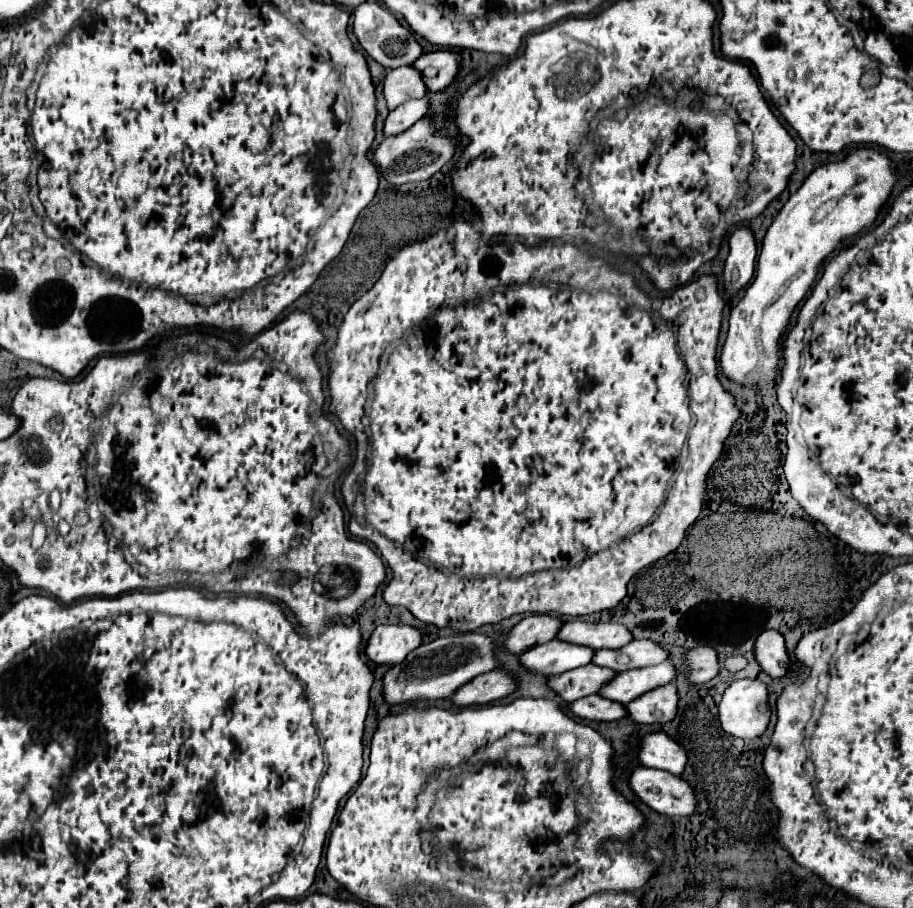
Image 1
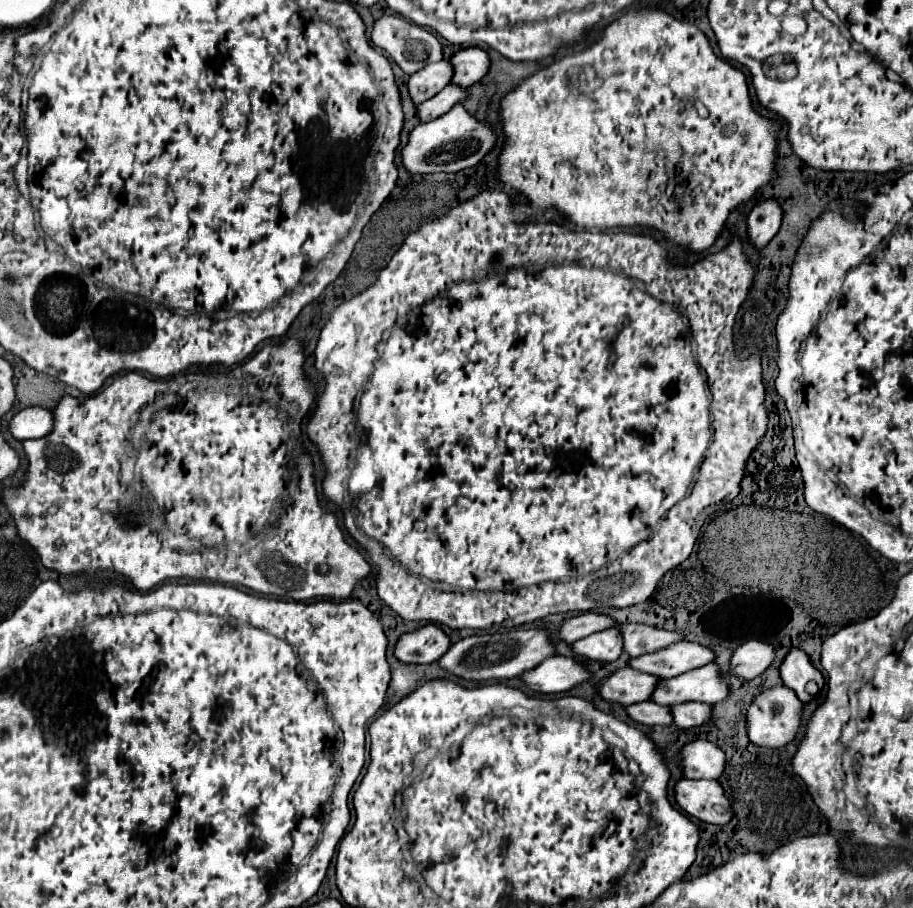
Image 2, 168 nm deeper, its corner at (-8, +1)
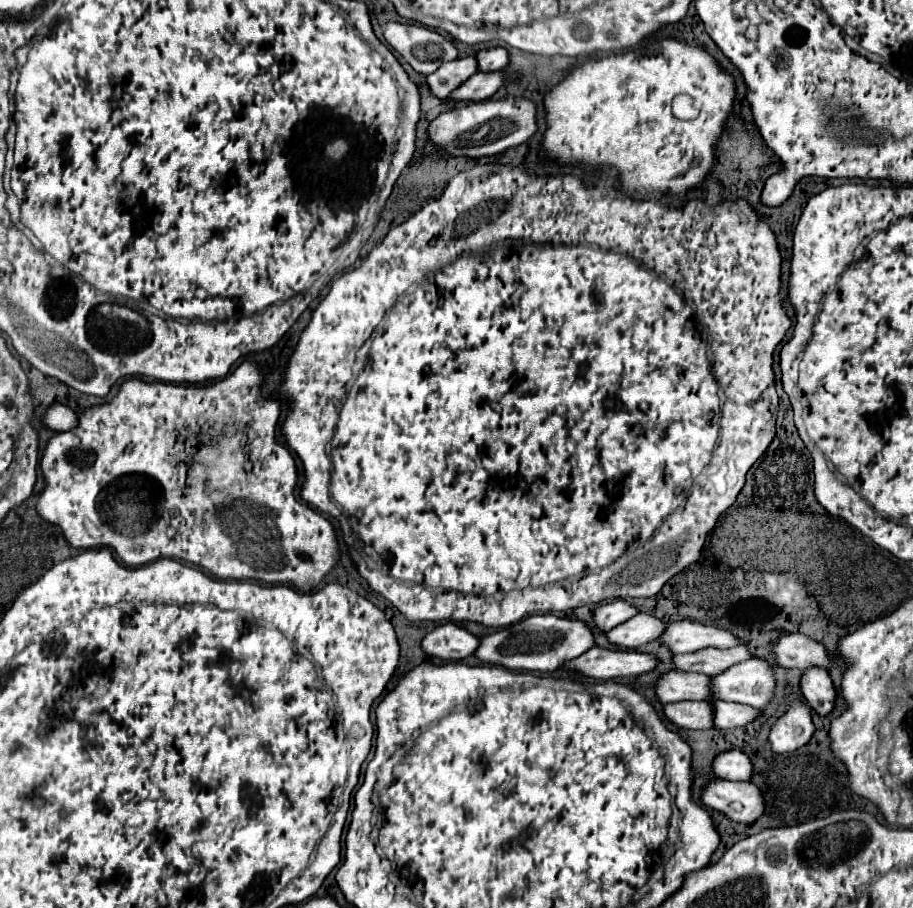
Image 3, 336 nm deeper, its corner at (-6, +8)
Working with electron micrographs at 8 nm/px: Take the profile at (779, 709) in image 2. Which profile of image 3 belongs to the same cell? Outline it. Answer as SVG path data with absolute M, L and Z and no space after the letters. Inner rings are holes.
M791 703L787 715L777 719L769 733L771 749L775 753L793 753L807 745L815 733L809 707L805 703Z

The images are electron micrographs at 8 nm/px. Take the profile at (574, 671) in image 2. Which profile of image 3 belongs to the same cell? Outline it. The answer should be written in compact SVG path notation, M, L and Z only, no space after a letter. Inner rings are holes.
M593 647L581 657L565 663L565 667L575 669L597 681L617 679L617 677L637 677L651 673L659 665L659 657L639 651L619 651Z

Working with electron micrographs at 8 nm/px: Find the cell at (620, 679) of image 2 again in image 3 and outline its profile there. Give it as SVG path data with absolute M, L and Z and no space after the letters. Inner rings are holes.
M685 671L665 673L657 683L657 697L661 703L715 701L711 689L711 677Z

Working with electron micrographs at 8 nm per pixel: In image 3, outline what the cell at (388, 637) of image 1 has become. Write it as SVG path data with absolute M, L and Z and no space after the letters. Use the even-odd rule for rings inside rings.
M445 623L437 627L435 631L427 633L427 637L423 639L425 653L447 661L461 661L473 655L479 645L481 645L479 637L453 623Z

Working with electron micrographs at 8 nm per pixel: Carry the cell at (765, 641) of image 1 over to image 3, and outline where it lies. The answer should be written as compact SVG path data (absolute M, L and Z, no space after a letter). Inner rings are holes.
M807 669L801 679L801 689L819 717L827 717L835 709L839 693L825 669Z

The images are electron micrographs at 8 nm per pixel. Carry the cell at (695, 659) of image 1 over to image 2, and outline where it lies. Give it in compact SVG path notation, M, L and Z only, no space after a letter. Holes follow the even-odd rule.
M747 640L733 650L733 656L729 660L729 674L743 680L751 680L761 672L765 672L765 668L773 660L773 652L775 650L771 644Z

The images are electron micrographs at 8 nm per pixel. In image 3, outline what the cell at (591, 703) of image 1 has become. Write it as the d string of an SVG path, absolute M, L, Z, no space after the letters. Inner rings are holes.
M703 701L665 705L665 717L683 729L713 729L713 707Z

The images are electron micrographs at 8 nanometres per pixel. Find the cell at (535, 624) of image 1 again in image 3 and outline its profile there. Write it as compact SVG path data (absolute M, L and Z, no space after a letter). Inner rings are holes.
M617 599L613 603L607 603L607 605L599 605L595 609L595 625L603 631L611 631L613 627L629 621L631 617L635 617L639 613L637 607L633 607L631 603L623 601L623 599Z

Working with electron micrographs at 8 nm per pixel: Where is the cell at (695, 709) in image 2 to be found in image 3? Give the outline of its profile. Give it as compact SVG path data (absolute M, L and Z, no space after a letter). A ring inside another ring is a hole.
M715 701L711 703L715 711L715 727L717 729L735 729L735 727L745 727L747 723L755 721L761 711L749 705L741 703L727 703L727 701Z

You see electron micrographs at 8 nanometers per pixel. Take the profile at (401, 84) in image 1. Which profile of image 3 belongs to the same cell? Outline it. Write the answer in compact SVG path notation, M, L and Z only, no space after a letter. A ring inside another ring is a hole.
M461 57L457 61L445 63L437 73L427 75L427 83L433 95L439 99L447 99L455 89L459 89L471 75L479 73L475 57Z

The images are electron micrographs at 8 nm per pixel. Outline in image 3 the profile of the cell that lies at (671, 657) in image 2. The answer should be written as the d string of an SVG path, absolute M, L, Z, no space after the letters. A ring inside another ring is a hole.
M747 647L737 649L701 649L701 653L685 653L675 655L673 661L677 669L681 671L693 671L693 673L705 673L709 677L719 675L727 671L731 665L751 659L751 651Z

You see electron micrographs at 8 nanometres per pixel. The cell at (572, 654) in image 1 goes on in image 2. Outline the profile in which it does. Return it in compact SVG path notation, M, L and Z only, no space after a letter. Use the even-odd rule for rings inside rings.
M603 630L573 642L571 650L581 660L615 662L623 652L623 644L621 644L619 630Z

